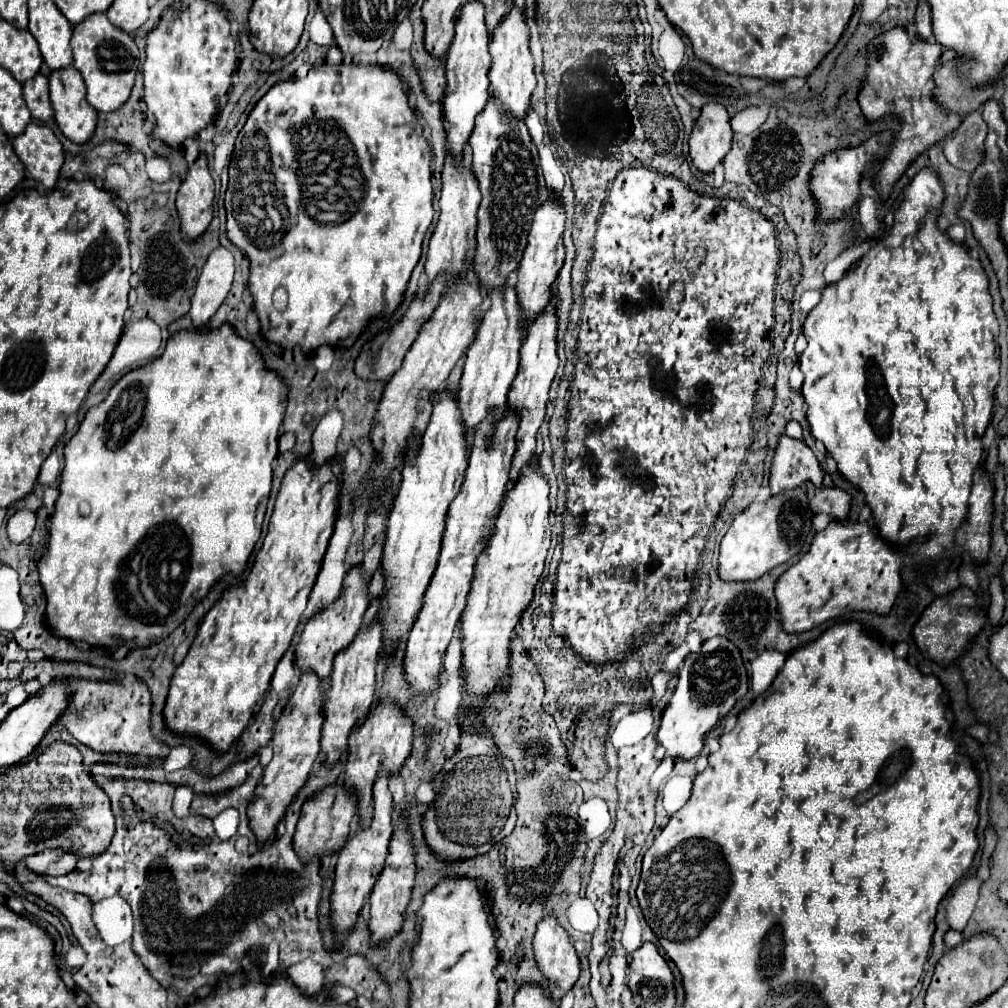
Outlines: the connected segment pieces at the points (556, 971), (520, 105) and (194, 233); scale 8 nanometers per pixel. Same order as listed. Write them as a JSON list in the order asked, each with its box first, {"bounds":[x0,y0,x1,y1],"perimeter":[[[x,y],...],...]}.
[{"bounds":[532,916,580,1002],"perimeter":[[[546,916],[538,924],[532,944],[538,970],[548,980],[550,998],[554,1002],[560,1002],[580,976],[578,954],[566,930],[556,922],[554,916]]]},{"bounds":[490,6,536,120],"perimeter":[[[514,6],[508,16],[500,22],[500,26],[494,32],[494,38],[490,42],[490,56],[492,56],[492,64],[490,64],[490,96],[496,98],[508,112],[512,112],[512,116],[524,120],[530,108],[530,96],[532,90],[536,88],[536,76],[534,76],[534,64],[532,64],[532,54],[528,48],[528,26],[526,26],[526,18],[524,14],[520,14],[520,10]]]},{"bounds":[176,154,214,242],"perimeter":[[[204,154],[188,168],[186,180],[182,182],[176,198],[180,216],[180,232],[184,240],[194,242],[200,238],[212,222],[214,204],[214,180],[208,172],[208,160]]]}]

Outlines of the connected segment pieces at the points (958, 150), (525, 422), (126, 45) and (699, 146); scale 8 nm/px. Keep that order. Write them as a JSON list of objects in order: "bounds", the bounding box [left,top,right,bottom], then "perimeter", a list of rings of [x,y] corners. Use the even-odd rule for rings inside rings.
[{"bounds":[944,112,988,172],"perimeter":[[[972,112],[966,116],[956,130],[956,136],[944,140],[944,154],[950,164],[954,164],[960,170],[974,172],[986,156],[984,140],[986,140],[988,126],[982,120],[980,112]]]},{"bounds":[508,310,558,482],"perimeter":[[[552,310],[542,312],[534,324],[530,324],[528,336],[520,348],[520,368],[516,374],[516,380],[512,382],[512,388],[508,392],[508,406],[520,416],[520,426],[516,432],[516,452],[512,458],[510,468],[510,482],[516,482],[522,474],[522,468],[530,464],[530,460],[536,454],[536,434],[544,420],[546,402],[548,402],[548,390],[554,380],[556,368],[558,368],[558,354],[556,354],[556,316]]]},{"bounds":[72,14,140,112],"perimeter":[[[92,14],[84,20],[84,24],[78,24],[74,28],[74,34],[72,34],[72,52],[74,52],[74,68],[82,74],[84,82],[86,82],[86,88],[88,88],[88,102],[98,110],[98,112],[114,112],[118,110],[130,96],[130,90],[134,86],[134,76],[136,76],[136,70],[140,66],[140,52],[134,44],[134,38],[126,32],[122,32],[120,28],[114,28],[108,20],[106,20],[106,14]]]},{"bounds":[690,104,732,174],"perimeter":[[[706,104],[690,134],[690,156],[702,174],[710,174],[724,160],[732,144],[730,116],[722,104]]]}]

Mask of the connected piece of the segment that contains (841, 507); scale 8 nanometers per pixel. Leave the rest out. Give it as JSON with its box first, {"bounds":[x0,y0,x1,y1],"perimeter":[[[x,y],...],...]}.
{"bounds":[808,484,850,520],"perimeter":[[[808,484],[808,506],[814,514],[830,514],[844,520],[850,510],[850,496],[840,488],[814,488]]]}

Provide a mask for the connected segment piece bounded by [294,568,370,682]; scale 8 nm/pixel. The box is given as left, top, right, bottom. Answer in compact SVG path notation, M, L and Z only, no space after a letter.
M352 568L344 578L340 598L322 612L318 612L314 618L310 618L294 646L294 660L300 672L314 672L322 682L328 682L334 656L348 648L360 628L362 616L368 608L368 586L370 582L362 582L362 568Z

